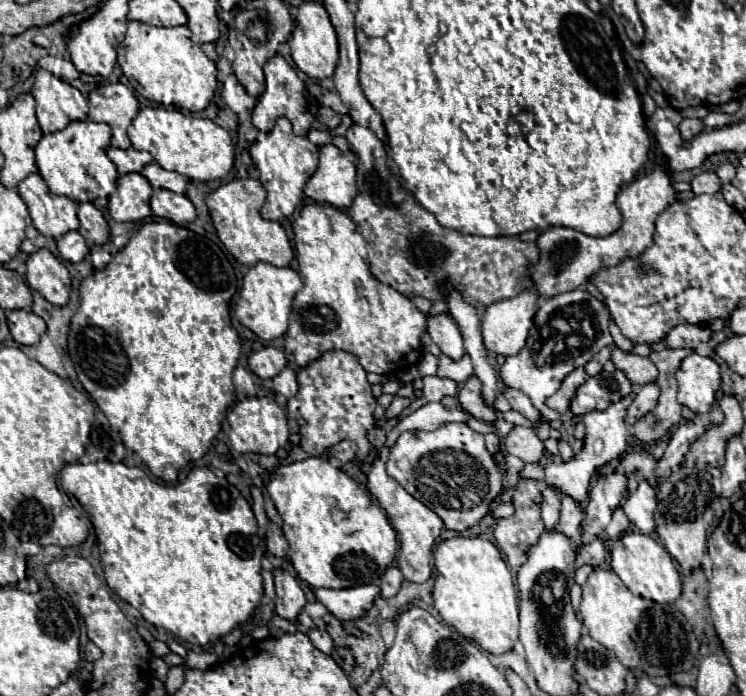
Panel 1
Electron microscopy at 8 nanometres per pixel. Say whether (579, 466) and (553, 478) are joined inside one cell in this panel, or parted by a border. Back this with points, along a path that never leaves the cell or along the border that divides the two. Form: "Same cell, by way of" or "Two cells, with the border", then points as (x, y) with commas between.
Same cell, by way of (566, 473)

